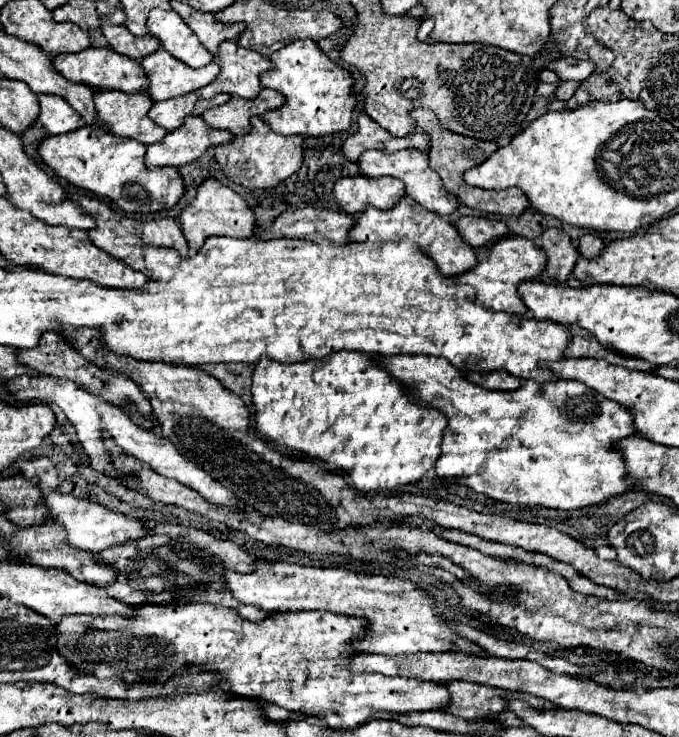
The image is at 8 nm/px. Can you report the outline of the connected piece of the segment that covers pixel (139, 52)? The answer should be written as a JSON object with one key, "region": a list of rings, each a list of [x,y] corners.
{"region":[[[106,19],[100,23],[100,29],[104,37],[108,39],[108,45],[120,55],[130,57],[130,59],[144,59],[146,55],[154,53],[160,47],[160,41],[154,39],[152,35],[134,37],[124,25],[112,25]]]}

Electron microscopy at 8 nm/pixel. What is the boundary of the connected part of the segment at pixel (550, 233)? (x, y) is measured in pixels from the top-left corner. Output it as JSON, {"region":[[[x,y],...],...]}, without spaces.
{"region":[[[550,227],[542,233],[542,249],[548,255],[546,271],[550,279],[564,283],[578,259],[576,245],[570,241],[568,235],[562,235],[562,229]]]}

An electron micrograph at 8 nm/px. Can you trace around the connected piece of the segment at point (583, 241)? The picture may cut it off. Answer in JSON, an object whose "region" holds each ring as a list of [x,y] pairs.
{"region":[[[592,233],[582,235],[582,237],[578,239],[578,243],[576,243],[576,245],[578,245],[580,257],[586,257],[586,259],[596,257],[596,255],[602,251],[602,247],[604,247],[602,239],[600,239],[600,237],[596,237],[596,235],[592,235]]]}

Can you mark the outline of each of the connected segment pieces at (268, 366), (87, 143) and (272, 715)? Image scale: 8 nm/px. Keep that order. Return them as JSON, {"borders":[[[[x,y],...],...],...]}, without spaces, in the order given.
{"borders":[[[[336,351],[324,359],[302,363],[278,363],[268,357],[260,359],[252,373],[252,403],[256,409],[254,429],[278,447],[296,449],[328,465],[334,463],[336,469],[350,477],[352,487],[360,493],[396,491],[396,487],[420,481],[440,455],[446,417],[436,409],[422,409],[410,403],[402,385],[372,361],[372,355],[368,357],[368,353],[358,351]]],[[[84,125],[64,135],[48,135],[40,141],[38,153],[58,177],[98,197],[110,199],[126,213],[156,213],[170,209],[184,193],[184,183],[176,167],[148,169],[144,165],[144,143],[112,135],[94,125]]],[[[266,703],[262,707],[264,715],[270,719],[270,721],[284,721],[284,719],[306,719],[304,713],[298,713],[298,711],[286,711],[274,703]]]]}

